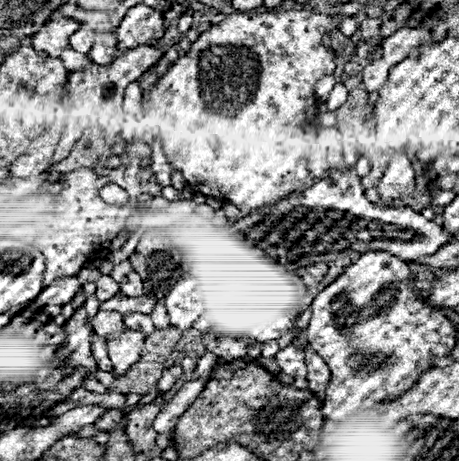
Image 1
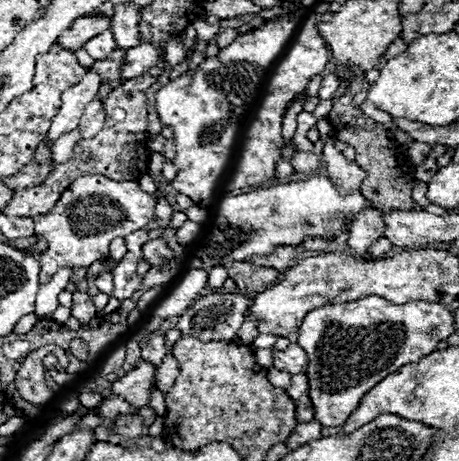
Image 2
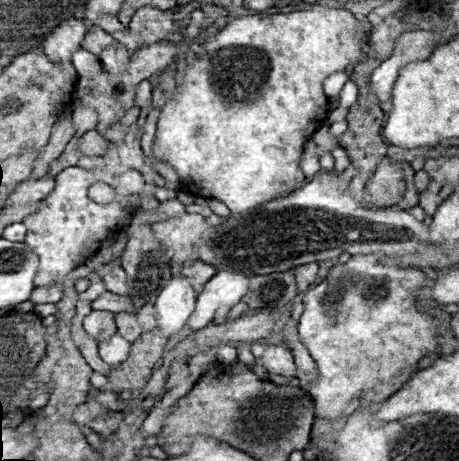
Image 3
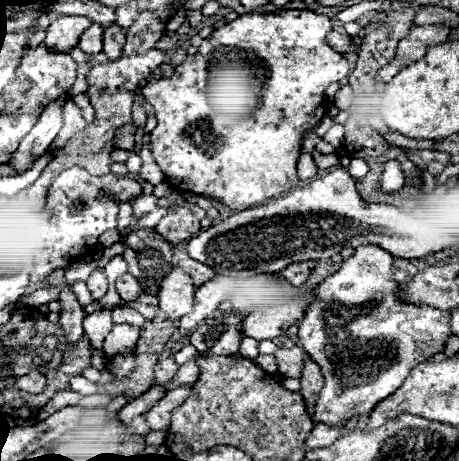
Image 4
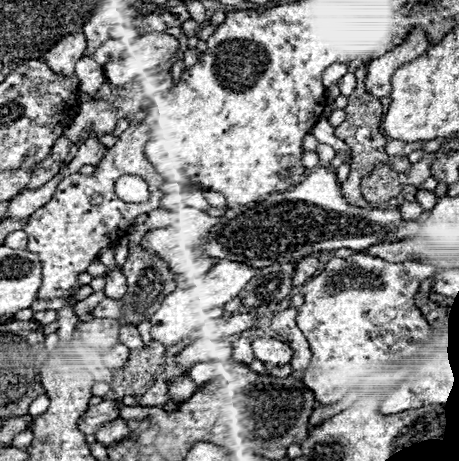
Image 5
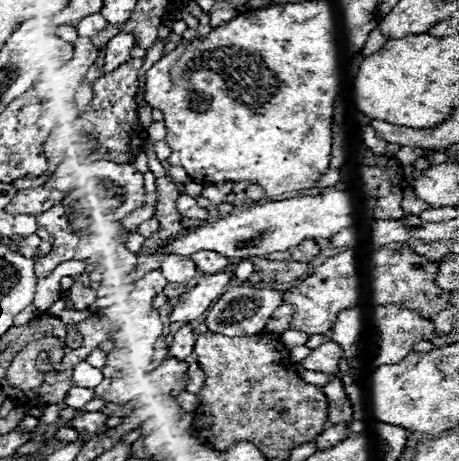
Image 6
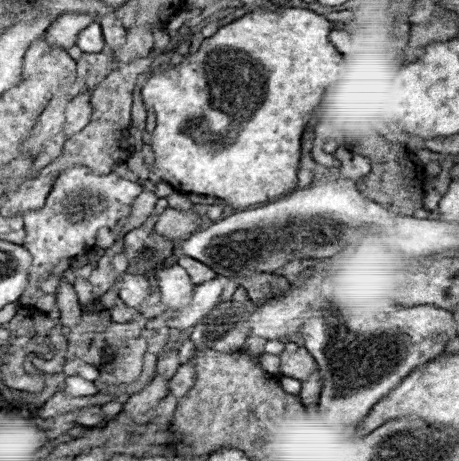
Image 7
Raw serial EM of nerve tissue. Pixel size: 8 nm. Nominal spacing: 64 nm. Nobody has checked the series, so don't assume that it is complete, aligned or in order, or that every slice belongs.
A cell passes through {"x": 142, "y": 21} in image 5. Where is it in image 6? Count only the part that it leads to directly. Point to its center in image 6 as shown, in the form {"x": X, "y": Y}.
{"x": 118, "y": 52}

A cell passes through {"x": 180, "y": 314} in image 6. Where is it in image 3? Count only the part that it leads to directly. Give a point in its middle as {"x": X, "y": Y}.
{"x": 226, "y": 289}

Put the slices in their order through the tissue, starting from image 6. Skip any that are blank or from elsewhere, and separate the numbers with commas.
6, 2, 7, 4, 1, 3, 5

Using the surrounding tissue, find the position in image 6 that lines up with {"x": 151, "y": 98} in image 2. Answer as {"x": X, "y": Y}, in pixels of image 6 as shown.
{"x": 141, "y": 80}

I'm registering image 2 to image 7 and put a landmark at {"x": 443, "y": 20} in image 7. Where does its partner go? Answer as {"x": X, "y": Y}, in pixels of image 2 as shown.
{"x": 435, "y": 14}

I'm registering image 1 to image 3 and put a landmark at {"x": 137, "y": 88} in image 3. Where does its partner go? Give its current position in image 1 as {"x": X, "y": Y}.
{"x": 127, "y": 89}

